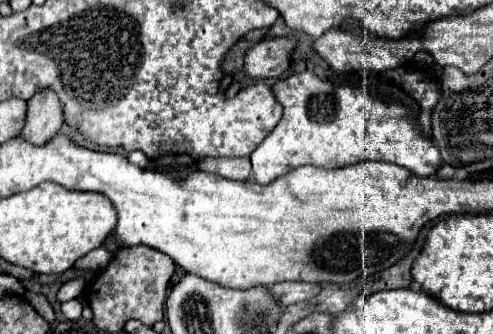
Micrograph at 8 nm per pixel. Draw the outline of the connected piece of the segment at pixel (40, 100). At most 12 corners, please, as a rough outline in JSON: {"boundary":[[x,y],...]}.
{"boundary":[[43,88],[21,136],[43,144],[63,126],[61,100]]}

